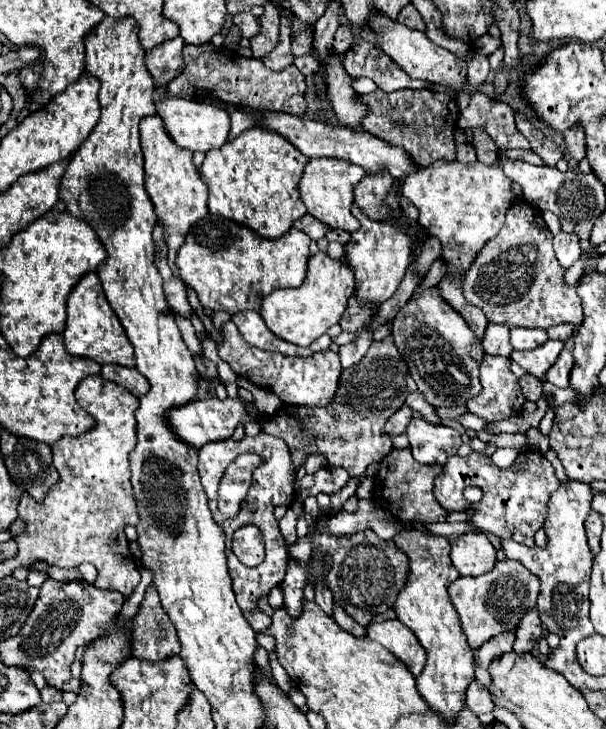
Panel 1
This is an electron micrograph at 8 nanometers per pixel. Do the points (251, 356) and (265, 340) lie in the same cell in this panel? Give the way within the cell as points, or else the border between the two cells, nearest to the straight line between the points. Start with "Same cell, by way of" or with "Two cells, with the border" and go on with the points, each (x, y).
Two cells, with the border (232, 320), (242, 338), (250, 346), (255, 346), (263, 351), (279, 352), (291, 357), (310, 357), (315, 353), (329, 349)

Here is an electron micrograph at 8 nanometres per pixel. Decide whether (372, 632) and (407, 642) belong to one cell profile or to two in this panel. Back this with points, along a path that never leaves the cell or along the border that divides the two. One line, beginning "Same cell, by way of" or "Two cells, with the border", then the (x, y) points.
Same cell, by way of (389, 636)

